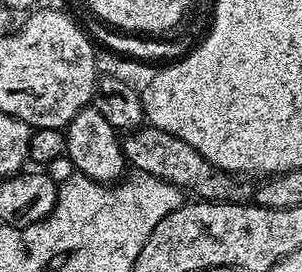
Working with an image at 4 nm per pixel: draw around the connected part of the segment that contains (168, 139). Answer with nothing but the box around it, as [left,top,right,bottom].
[122,124,250,203]

